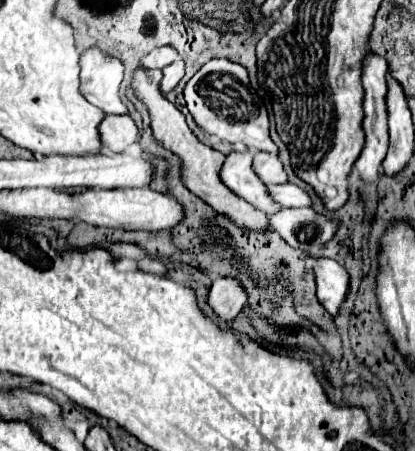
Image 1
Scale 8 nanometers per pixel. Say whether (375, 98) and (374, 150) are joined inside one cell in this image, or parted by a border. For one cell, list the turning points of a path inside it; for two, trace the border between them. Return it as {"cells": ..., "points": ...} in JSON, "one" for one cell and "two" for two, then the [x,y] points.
{"cells":"one","points":[[383,145]]}

